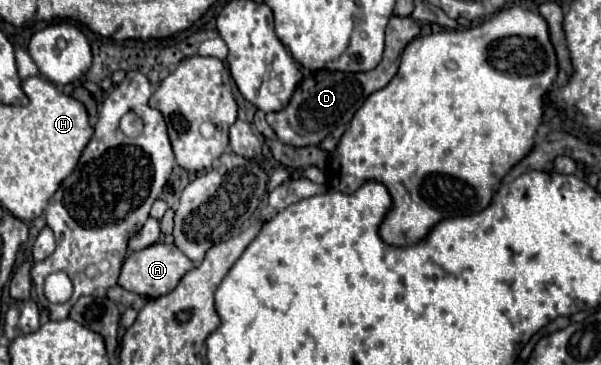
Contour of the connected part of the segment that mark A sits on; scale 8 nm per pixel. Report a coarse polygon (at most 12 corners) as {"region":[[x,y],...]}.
{"region":[[175,244],[127,256],[117,284],[147,298],[171,292],[195,264]]}

